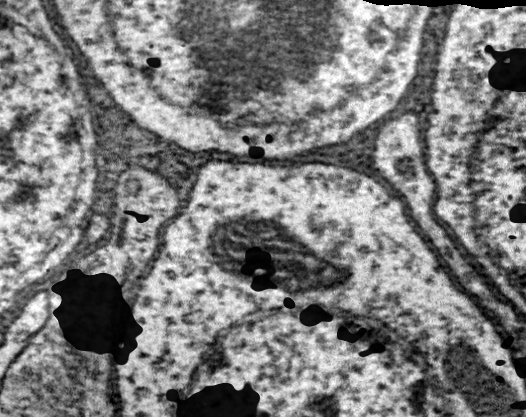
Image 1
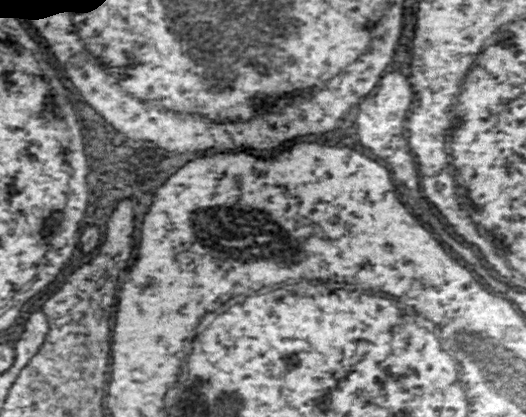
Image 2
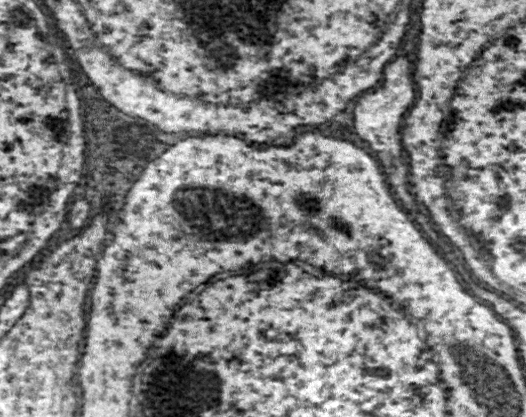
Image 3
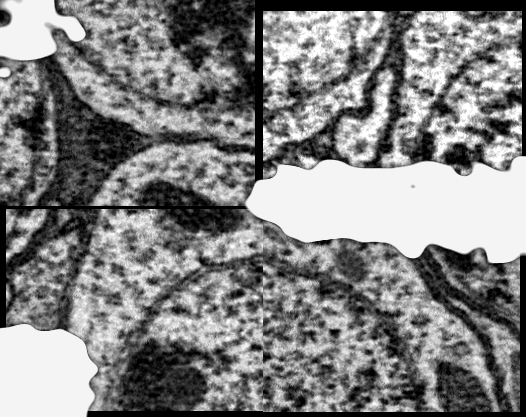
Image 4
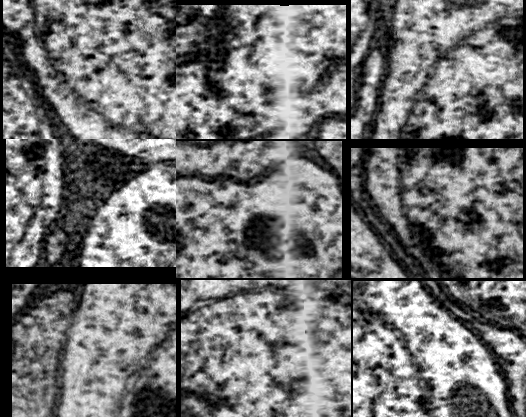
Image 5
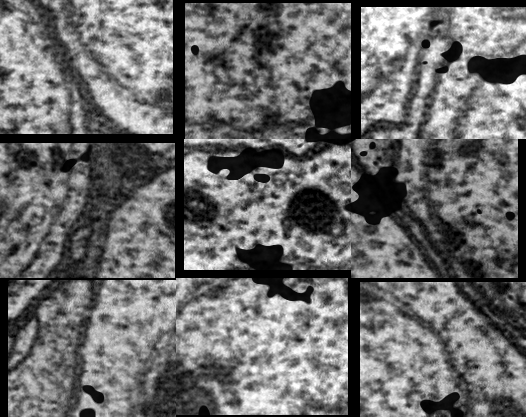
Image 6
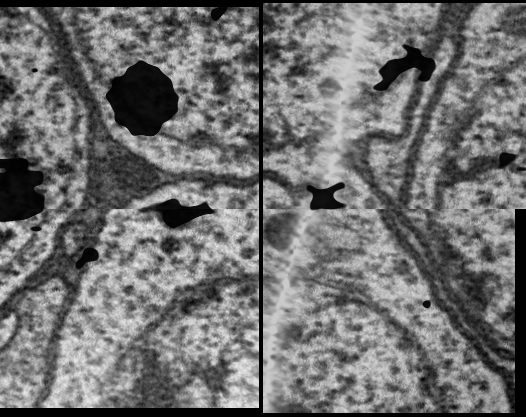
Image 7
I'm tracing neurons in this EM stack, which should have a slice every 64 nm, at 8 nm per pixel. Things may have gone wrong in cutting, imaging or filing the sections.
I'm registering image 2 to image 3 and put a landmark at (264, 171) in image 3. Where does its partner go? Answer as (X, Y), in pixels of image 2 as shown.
(271, 186)

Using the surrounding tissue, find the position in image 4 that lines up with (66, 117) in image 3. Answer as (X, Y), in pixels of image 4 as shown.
(41, 114)

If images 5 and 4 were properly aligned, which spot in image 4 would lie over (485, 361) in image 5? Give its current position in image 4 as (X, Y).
(479, 355)

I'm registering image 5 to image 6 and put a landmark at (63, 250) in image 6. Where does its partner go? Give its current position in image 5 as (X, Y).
(37, 257)

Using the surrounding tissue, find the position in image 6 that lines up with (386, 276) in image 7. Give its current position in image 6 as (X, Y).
(390, 268)

